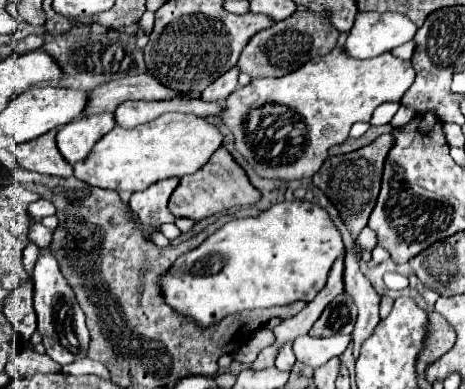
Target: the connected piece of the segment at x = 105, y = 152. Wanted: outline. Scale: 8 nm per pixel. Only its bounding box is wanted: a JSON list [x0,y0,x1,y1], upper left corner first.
[75,112,223,192]

